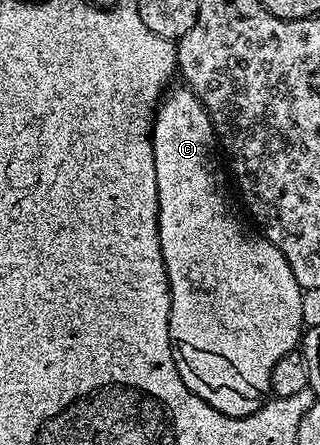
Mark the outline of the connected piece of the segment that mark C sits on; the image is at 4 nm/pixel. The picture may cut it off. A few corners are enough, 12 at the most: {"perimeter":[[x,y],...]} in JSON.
{"perimeter":[[187,86],[152,122],[168,333],[248,416],[302,339],[286,258],[219,188]]}

